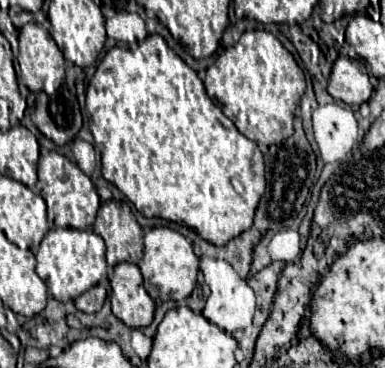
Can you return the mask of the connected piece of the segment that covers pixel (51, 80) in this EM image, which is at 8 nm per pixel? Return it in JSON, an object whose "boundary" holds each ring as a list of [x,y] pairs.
{"boundary":[[[28,23],[20,29],[18,63],[22,81],[30,91],[52,95],[64,81],[64,57],[48,29]]]}

